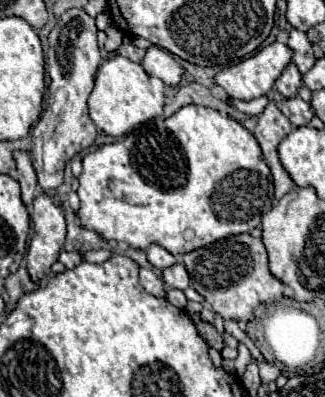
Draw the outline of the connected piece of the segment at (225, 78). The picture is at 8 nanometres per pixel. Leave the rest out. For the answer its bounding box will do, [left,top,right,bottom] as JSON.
[214,42,292,100]

